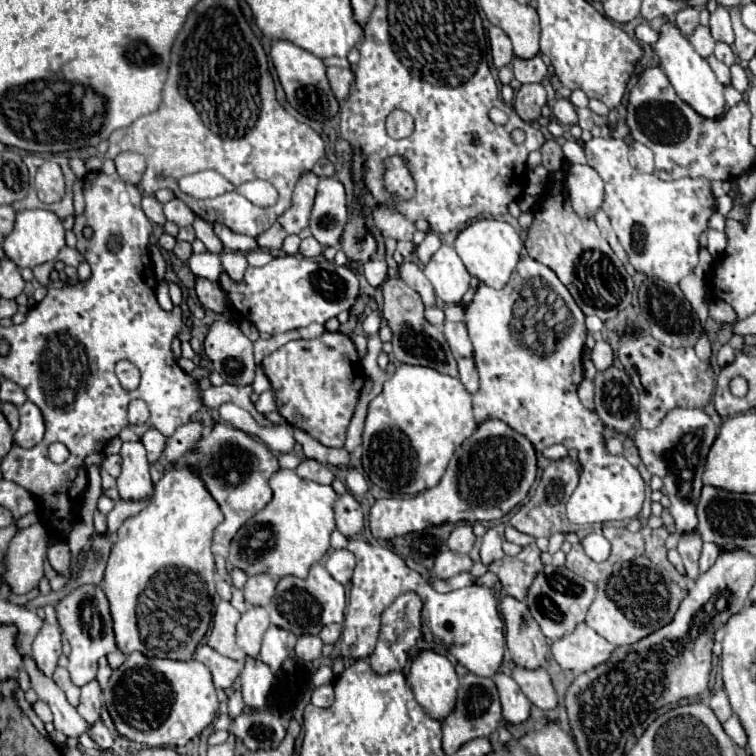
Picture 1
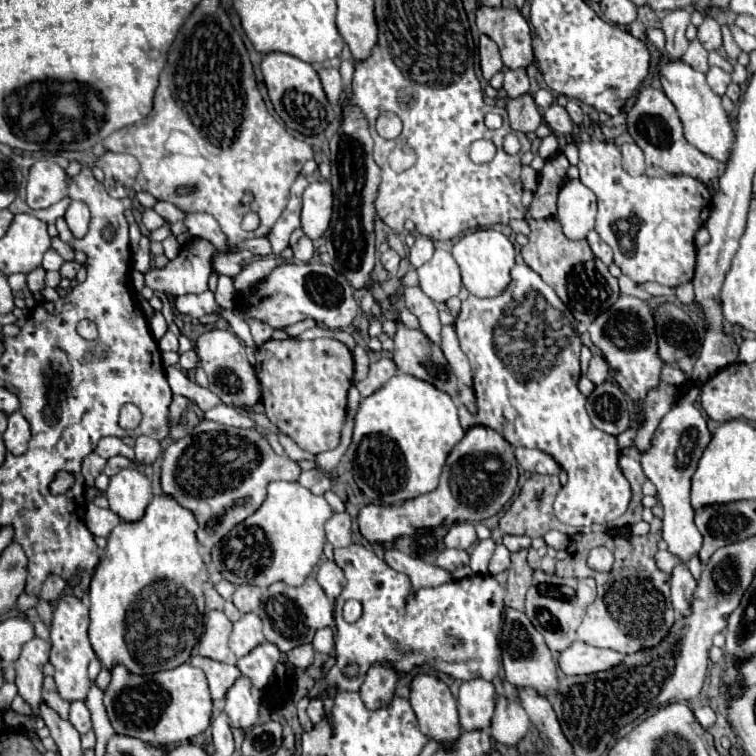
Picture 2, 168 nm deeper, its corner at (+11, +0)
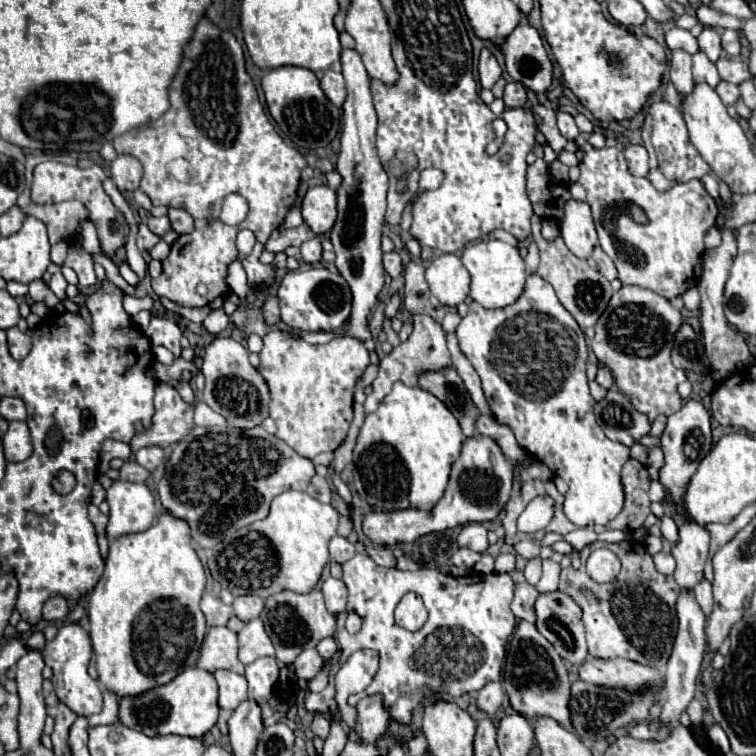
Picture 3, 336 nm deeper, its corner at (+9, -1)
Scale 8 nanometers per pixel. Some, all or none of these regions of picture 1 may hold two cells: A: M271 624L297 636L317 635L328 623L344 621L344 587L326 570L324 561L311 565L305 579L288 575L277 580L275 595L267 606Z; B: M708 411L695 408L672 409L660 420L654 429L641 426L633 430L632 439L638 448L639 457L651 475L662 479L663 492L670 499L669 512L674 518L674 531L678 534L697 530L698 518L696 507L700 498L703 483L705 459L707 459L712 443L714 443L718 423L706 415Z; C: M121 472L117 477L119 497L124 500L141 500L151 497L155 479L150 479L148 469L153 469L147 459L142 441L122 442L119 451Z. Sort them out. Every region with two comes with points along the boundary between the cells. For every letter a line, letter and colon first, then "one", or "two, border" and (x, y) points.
A: one
B: one
C: one

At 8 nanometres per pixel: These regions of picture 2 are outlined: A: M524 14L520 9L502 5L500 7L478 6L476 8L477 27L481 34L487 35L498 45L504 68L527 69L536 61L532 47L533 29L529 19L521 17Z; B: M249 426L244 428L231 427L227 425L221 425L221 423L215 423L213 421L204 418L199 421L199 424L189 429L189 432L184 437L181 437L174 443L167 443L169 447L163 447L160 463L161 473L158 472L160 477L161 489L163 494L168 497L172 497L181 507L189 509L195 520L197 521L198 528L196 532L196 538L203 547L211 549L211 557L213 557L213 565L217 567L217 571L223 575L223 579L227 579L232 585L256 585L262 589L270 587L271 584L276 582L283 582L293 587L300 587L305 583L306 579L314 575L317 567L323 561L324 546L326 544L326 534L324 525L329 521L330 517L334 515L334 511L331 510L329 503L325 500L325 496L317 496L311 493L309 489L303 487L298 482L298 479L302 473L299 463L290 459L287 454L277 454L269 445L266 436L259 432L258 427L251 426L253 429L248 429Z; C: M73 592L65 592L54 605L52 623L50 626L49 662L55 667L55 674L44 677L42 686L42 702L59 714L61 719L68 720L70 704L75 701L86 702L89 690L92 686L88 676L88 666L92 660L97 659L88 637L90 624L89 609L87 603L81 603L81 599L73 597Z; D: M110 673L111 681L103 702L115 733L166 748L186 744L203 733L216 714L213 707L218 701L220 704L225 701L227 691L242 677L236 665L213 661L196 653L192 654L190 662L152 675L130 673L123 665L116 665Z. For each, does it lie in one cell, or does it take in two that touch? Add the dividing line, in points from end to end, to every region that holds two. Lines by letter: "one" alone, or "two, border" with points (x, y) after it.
A: one
B: two, border (297, 481), (273, 480), (267, 486), (265, 498), (260, 505), (234, 526), (213, 547)
C: two, border (52, 676), (57, 692), (69, 704)
D: two, border (189, 663), (196, 666), (204, 674), (211, 700), (215, 704)

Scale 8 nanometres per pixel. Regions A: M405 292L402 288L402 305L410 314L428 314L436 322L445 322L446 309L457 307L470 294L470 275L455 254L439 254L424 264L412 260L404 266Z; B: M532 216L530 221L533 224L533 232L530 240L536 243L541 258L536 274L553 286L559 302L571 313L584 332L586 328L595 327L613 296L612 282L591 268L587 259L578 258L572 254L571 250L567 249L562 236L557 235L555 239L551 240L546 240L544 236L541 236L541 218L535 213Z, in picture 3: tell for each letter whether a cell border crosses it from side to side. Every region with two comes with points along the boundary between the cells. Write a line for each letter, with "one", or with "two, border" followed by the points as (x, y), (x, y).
A: two, border (425, 264), (423, 274), (430, 293), (447, 307)
B: one

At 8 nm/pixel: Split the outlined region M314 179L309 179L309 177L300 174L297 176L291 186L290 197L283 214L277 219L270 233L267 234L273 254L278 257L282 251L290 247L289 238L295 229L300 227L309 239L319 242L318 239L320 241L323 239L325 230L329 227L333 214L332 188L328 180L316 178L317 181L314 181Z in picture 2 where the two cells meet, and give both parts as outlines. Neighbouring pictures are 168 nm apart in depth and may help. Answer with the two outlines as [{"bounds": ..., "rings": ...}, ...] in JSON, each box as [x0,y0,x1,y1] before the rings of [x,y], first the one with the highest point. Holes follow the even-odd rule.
[{"bounds":[267,174,310,257],"rings":[[[300,174],[297,176],[291,186],[290,197],[283,214],[277,219],[270,233],[267,234],[273,254],[278,257],[282,251],[290,247],[289,238],[291,234],[301,226],[302,196],[310,182],[309,177]]]},{"bounds":[300,178,333,242],"rings":[[[316,178],[311,179],[302,196],[300,228],[304,235],[316,242],[323,239],[333,214],[333,195],[330,182]]]}]

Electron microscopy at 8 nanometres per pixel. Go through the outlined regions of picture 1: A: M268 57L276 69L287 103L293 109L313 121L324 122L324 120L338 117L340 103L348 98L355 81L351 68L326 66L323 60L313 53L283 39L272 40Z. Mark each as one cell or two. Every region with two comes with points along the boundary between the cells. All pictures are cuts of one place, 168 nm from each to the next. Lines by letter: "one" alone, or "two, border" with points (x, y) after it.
A: two, border (327, 66), (325, 72), (329, 87), (333, 95), (340, 102)

